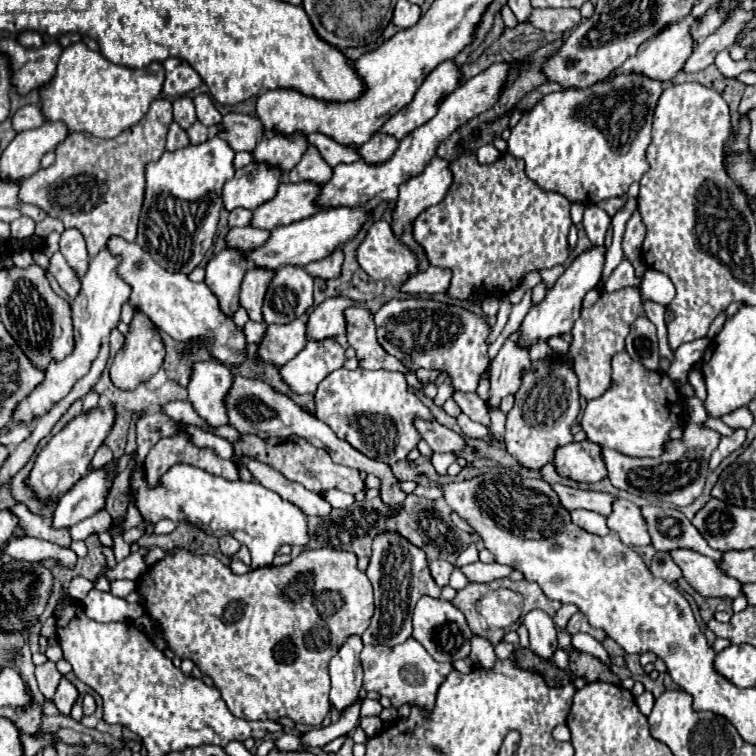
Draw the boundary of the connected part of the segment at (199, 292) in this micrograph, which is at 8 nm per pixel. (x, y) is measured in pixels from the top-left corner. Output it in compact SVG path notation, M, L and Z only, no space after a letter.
M112 235L108 239L106 249L112 251L112 255L120 257L118 275L132 287L128 303L144 313L156 329L168 333L172 339L180 343L190 343L192 339L206 339L210 353L226 365L236 365L242 361L244 351L244 333L236 329L234 321L224 317L218 299L208 289L206 283L194 283L184 273L170 273L168 269L160 267L148 251L144 251L138 243L130 243L126 239L120 239Z

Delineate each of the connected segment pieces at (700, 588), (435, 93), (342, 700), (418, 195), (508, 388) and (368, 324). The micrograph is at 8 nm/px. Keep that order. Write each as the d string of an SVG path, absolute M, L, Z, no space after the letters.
M676 549L670 551L672 561L682 569L684 579L704 597L730 597L736 599L742 595L742 583L726 577L712 559L700 555L698 551Z
M452 61L440 63L424 79L412 103L408 107L402 107L396 115L392 115L392 119L388 119L380 131L396 137L398 141L404 139L404 135L408 135L410 131L424 125L436 115L442 99L456 89L458 79L460 79L460 71Z
M358 635L348 637L348 641L340 647L328 665L332 679L330 703L338 711L344 711L344 707L350 707L358 699L358 691L362 687L362 665L358 655L362 647L364 645Z
M434 157L428 167L400 185L400 195L396 199L396 207L392 211L392 231L396 237L404 233L414 219L426 211L430 205L436 205L448 193L452 185L452 173L444 159Z
M512 333L490 365L490 399L486 403L490 409L500 407L502 397L520 389L522 371L532 367L528 349L516 347L516 339L518 333Z
M354 305L344 309L344 317L348 323L348 343L356 351L362 369L390 369L404 373L406 367L392 355L388 355L380 343L376 341L376 327L372 321L372 313L364 305Z

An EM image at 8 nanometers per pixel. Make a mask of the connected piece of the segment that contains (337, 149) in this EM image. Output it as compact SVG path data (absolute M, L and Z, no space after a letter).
M312 133L312 135L308 135L306 139L308 139L310 145L314 145L314 147L320 151L322 159L324 159L330 167L334 167L334 165L338 165L338 163L354 163L354 161L360 159L356 147L344 147L344 145L338 145L336 141L328 139L326 135Z

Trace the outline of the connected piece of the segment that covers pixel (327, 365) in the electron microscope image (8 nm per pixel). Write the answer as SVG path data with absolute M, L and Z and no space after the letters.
M334 339L308 341L292 361L280 367L280 375L296 395L314 393L318 383L334 369L340 369L344 361L344 349Z

